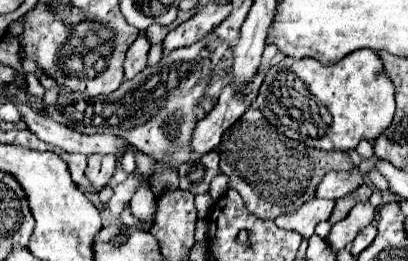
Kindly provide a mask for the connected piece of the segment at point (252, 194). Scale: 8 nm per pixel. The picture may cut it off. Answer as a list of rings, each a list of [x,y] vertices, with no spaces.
[[[248,109],[234,127],[226,129],[218,147],[220,169],[230,177],[246,209],[260,219],[276,219],[282,213],[298,209],[316,195],[316,173],[324,173],[324,155],[346,155],[342,151],[318,151],[282,135],[258,109]]]

